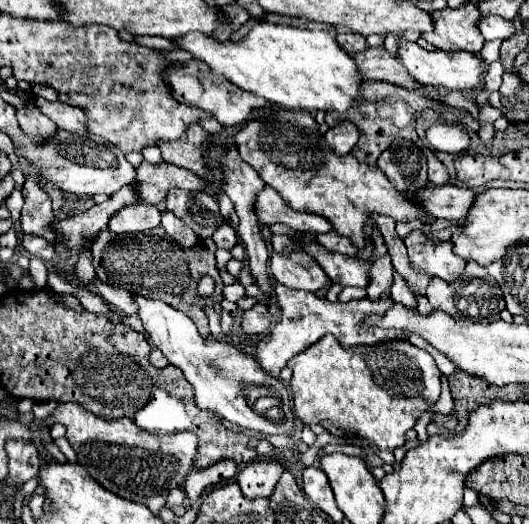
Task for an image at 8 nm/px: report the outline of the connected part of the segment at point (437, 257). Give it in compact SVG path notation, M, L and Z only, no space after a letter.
M414 230L404 242L414 272L424 272L430 278L442 278L452 284L466 268L466 262L452 252L450 240L432 240L432 236L428 238L420 230Z

